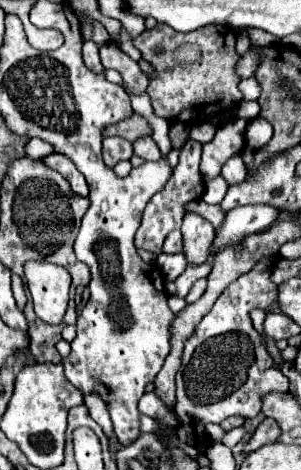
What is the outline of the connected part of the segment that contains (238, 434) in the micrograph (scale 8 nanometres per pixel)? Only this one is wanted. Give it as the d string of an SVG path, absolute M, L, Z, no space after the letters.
M238 426L238 428L232 428L230 432L226 432L226 436L224 436L224 440L222 440L222 442L224 442L226 446L234 448L234 446L236 446L236 442L238 442L238 440L242 440L246 434L248 434L248 428L246 428L246 426Z

